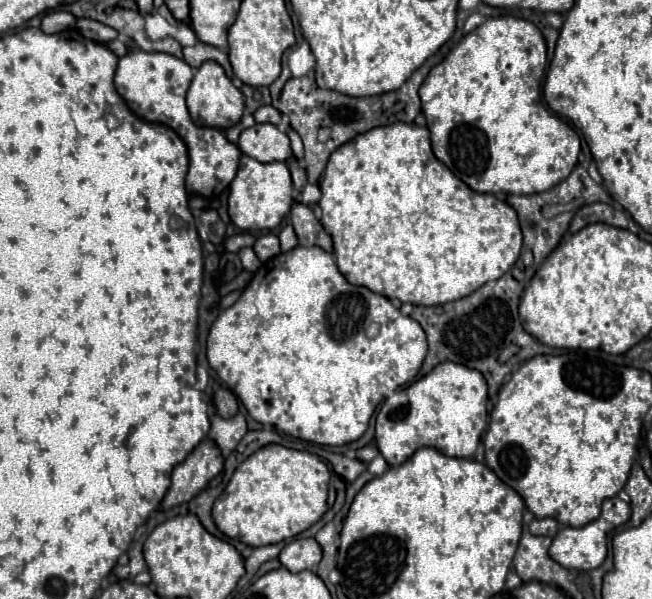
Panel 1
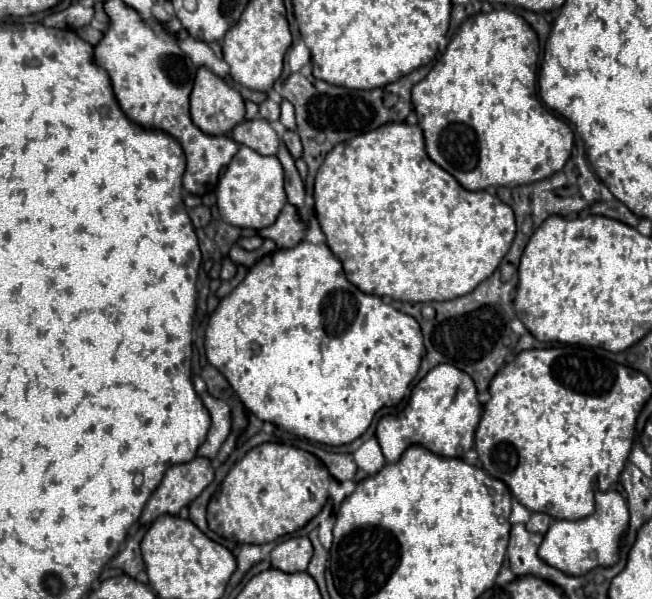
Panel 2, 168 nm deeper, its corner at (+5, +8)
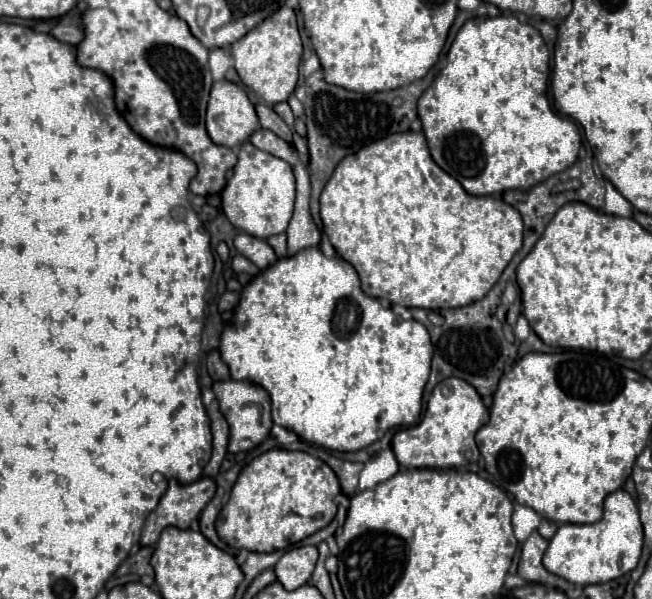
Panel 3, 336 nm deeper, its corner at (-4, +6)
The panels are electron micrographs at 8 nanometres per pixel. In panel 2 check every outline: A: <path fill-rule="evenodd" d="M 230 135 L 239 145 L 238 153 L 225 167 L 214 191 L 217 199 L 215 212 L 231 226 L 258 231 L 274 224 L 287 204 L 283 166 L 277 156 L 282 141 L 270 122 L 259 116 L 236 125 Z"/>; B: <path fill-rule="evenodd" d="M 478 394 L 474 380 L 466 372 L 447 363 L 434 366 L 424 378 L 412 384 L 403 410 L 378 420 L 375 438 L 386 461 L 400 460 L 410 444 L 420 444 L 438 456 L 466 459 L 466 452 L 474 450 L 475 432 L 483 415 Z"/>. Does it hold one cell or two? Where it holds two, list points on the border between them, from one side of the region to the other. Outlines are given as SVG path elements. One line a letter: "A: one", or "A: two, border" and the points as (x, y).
A: two, border (239, 145), (247, 145), (264, 155), (276, 155)
B: one

